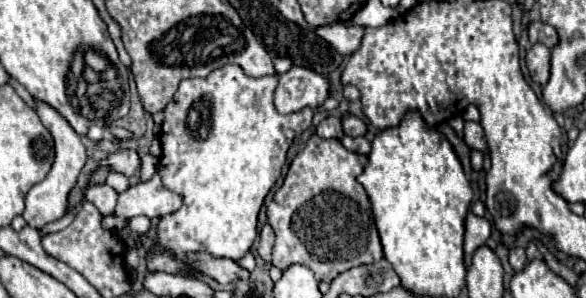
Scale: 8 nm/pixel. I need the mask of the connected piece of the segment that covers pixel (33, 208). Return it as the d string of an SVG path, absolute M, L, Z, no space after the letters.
M36 100L36 114L38 118L42 120L42 124L50 130L54 142L56 142L56 160L52 164L52 170L48 172L48 176L30 188L30 192L26 194L24 202L26 202L26 208L24 208L24 220L30 228L36 228L40 230L42 226L46 226L48 222L54 222L58 218L62 218L66 214L66 202L68 202L68 192L74 188L76 180L78 180L78 174L86 162L86 150L84 150L84 144L80 140L80 136L74 132L74 128L68 124L68 120L58 114L50 104L46 102L38 102Z

